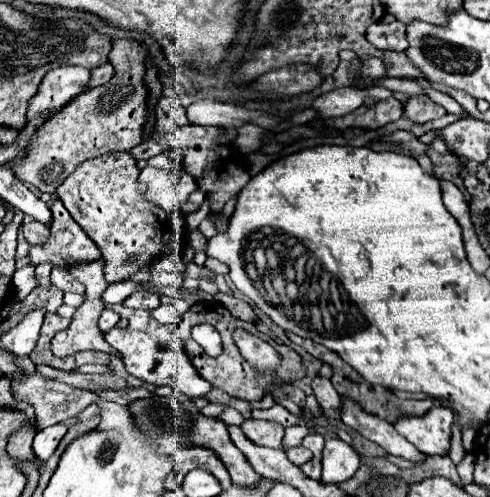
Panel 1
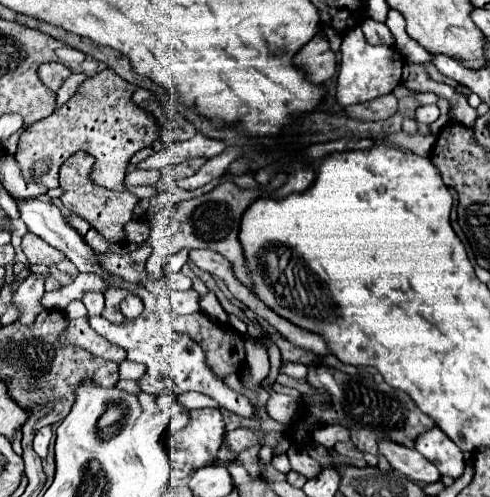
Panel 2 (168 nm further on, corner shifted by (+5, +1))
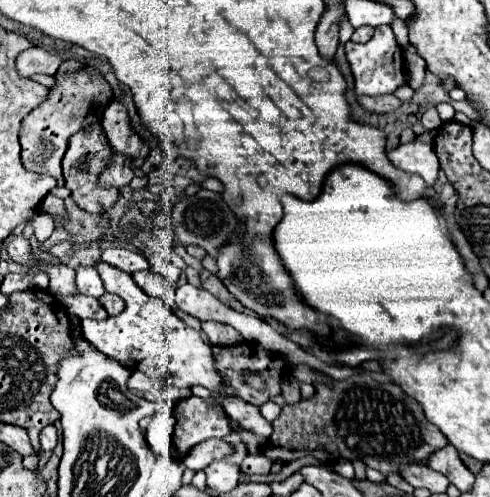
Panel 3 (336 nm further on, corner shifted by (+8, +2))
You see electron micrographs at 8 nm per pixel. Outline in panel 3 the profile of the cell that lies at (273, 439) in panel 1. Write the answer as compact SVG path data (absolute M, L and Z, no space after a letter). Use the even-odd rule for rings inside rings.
M206 440L196 444L186 456L184 456L184 466L198 472L204 470L208 464L216 462L216 460L224 460L226 456L230 456L234 452L234 448L222 440Z

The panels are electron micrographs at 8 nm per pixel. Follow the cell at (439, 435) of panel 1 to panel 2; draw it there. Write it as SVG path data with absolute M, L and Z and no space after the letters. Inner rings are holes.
M435 425L429 431L421 433L415 439L415 449L429 459L431 463L435 463L435 467L439 469L441 475L449 475L453 479L457 479L463 473L463 453L461 449Z

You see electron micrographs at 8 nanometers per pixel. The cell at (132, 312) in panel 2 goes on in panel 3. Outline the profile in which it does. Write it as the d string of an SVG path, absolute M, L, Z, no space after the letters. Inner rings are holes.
M104 294L104 296L98 298L98 302L106 308L108 316L116 316L116 314L120 314L124 310L124 300L120 296L116 296L116 294Z

